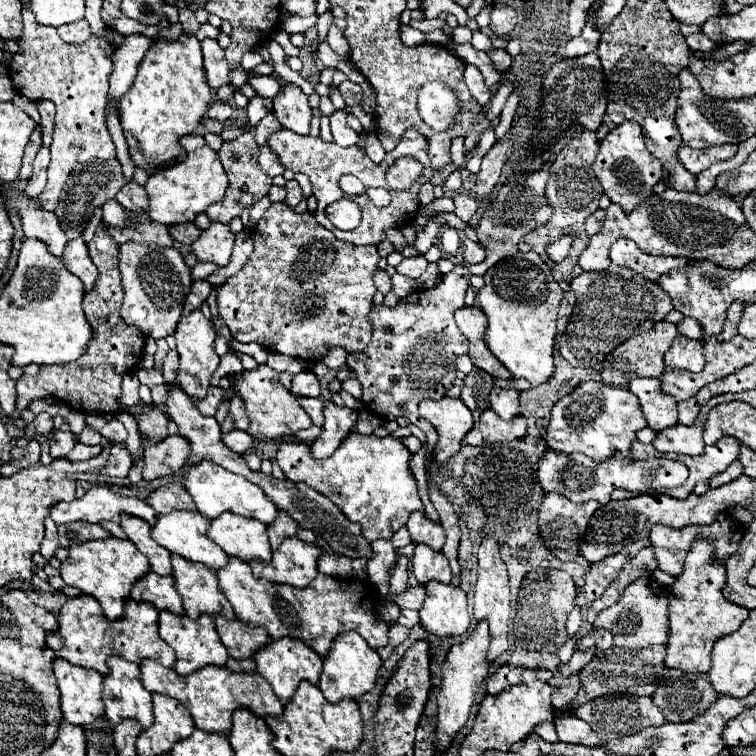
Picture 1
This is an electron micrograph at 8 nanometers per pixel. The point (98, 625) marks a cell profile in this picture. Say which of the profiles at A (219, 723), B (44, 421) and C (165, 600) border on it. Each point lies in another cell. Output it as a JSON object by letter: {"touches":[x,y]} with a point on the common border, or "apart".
{"A":{"touches":[156,662]},"B":"apart","C":{"touches":[145,601]}}

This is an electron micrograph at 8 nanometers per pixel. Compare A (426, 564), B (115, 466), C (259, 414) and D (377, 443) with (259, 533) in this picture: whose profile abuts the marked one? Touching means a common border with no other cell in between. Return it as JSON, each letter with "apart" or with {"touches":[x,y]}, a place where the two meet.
{"A":"apart","B":"apart","C":"apart","D":"apart"}

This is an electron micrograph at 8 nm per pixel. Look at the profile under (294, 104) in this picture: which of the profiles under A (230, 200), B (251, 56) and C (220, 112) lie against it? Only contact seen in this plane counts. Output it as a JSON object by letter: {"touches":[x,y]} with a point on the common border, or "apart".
{"A":"apart","B":"apart","C":"apart"}

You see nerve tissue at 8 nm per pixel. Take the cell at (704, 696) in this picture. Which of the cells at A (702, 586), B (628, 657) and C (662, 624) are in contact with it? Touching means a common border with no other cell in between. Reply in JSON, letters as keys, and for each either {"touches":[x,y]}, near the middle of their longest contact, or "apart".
{"A":{"touches":[685,670]},"B":{"touches":[659,681]},"C":"apart"}

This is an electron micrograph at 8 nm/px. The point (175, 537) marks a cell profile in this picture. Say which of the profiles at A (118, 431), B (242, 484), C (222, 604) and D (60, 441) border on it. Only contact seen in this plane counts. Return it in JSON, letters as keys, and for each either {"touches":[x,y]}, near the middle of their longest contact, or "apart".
{"A":"apart","B":{"touches":[204,514]},"C":{"touches":[193,560]},"D":"apart"}

